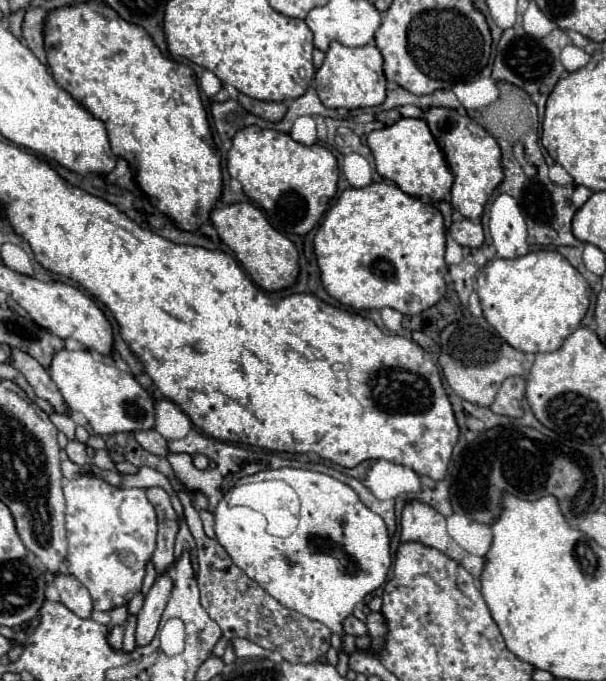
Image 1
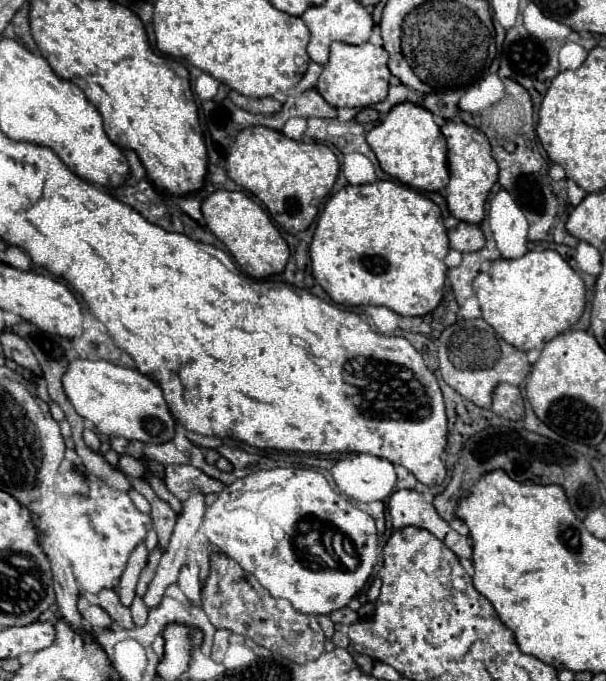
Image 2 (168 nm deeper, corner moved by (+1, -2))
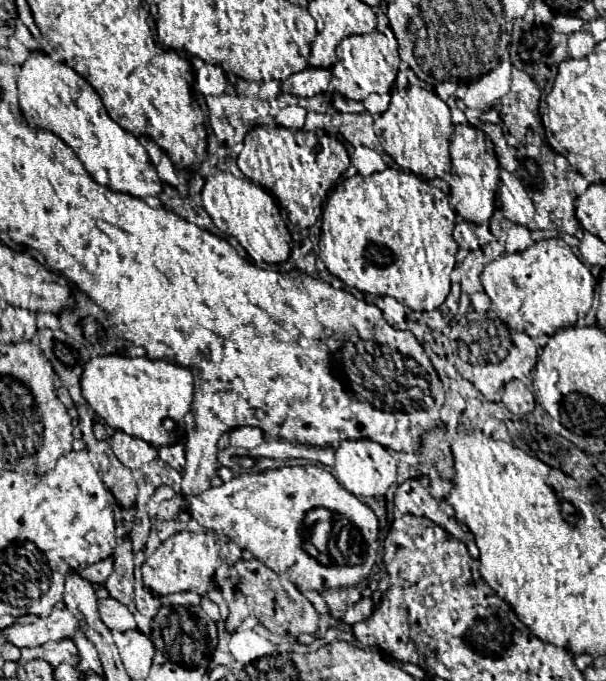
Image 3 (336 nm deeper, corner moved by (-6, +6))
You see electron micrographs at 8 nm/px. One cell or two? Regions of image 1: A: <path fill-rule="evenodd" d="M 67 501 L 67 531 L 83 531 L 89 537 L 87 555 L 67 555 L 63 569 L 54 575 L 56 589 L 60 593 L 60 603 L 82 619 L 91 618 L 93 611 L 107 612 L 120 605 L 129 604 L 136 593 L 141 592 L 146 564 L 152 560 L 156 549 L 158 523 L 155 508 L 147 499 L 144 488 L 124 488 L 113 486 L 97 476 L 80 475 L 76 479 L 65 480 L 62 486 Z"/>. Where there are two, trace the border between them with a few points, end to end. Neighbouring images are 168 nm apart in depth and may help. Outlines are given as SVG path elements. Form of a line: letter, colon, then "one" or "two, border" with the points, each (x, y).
A: two, border (64, 572), (74, 576), (86, 588), (94, 610)

